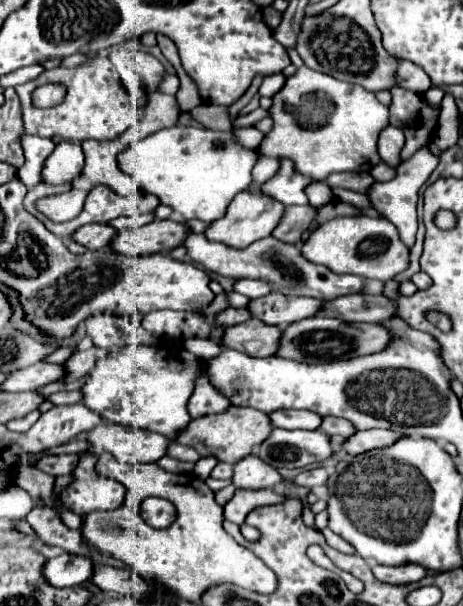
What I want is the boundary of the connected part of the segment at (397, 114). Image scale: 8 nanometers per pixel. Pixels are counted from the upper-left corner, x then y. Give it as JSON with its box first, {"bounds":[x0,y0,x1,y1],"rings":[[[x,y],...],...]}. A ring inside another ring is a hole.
{"bounds":[390,88,438,161],"rings":[[[392,88],[390,124],[404,128],[406,134],[406,144],[400,153],[401,161],[408,160],[420,146],[424,146],[432,138],[436,120],[438,110],[428,108],[420,94],[404,88]],[[420,108],[426,108],[426,114],[420,116]]]}

